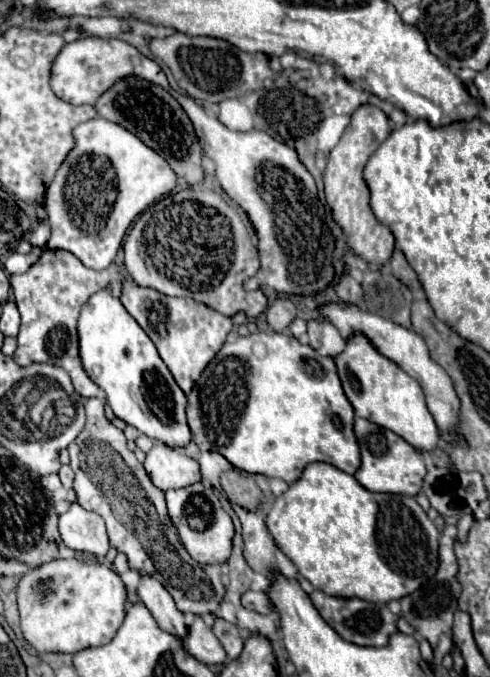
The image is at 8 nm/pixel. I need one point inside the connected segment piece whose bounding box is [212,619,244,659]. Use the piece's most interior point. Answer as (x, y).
(227, 634)

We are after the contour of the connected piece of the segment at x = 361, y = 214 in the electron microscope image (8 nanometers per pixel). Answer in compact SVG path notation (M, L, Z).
M370 103L360 105L352 113L352 121L346 127L342 139L330 151L328 165L326 165L326 171L324 171L326 201L332 207L332 217L344 229L350 249L356 255L364 257L370 263L372 271L378 271L386 261L390 261L392 251L394 251L394 235L386 225L382 225L374 217L374 213L370 209L370 191L368 191L368 185L362 177L362 171L364 171L364 165L366 165L368 157L378 149L378 145L390 133L392 133L392 129L390 129L388 117L380 107L370 105Z

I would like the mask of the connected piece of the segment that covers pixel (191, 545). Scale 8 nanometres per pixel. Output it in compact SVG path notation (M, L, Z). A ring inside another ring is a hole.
M194 483L190 487L170 489L166 491L166 503L168 503L170 521L176 527L182 545L186 547L186 551L190 553L194 561L204 563L204 565L228 561L232 553L234 525L232 525L230 515L220 505L212 487L206 487L204 483Z

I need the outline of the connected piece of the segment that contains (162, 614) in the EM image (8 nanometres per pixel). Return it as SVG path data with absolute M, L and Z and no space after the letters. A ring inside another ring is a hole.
M140 575L136 593L138 593L138 599L144 601L144 605L150 609L150 613L154 615L154 619L164 631L174 633L178 637L186 637L188 629L184 623L184 615L176 609L174 599L158 579L150 575Z

